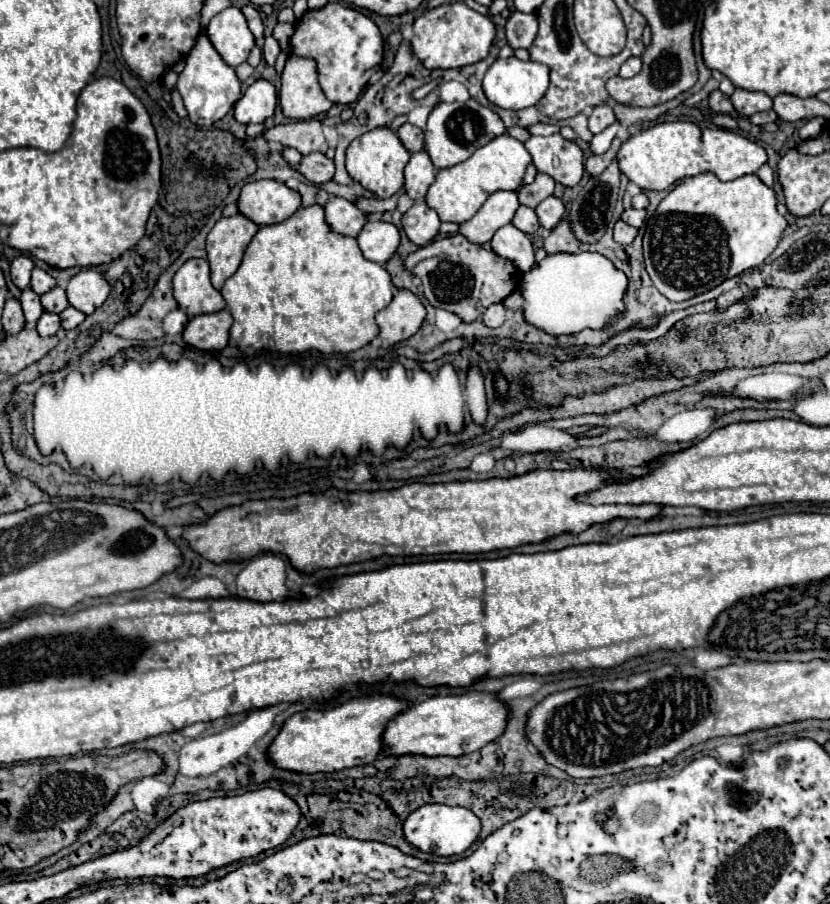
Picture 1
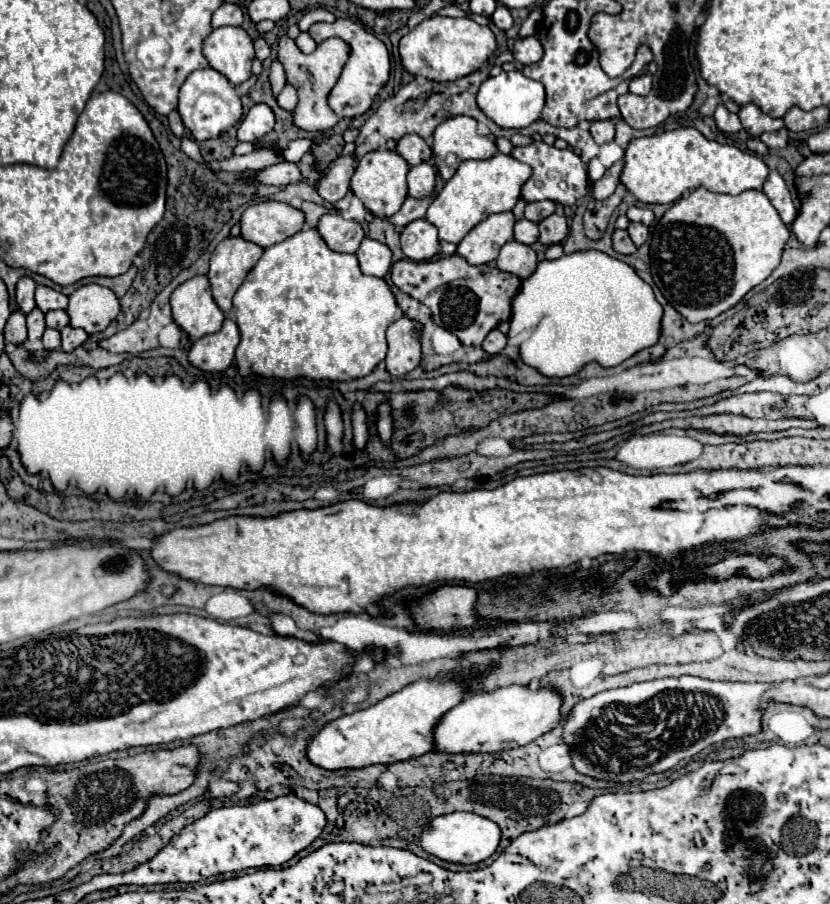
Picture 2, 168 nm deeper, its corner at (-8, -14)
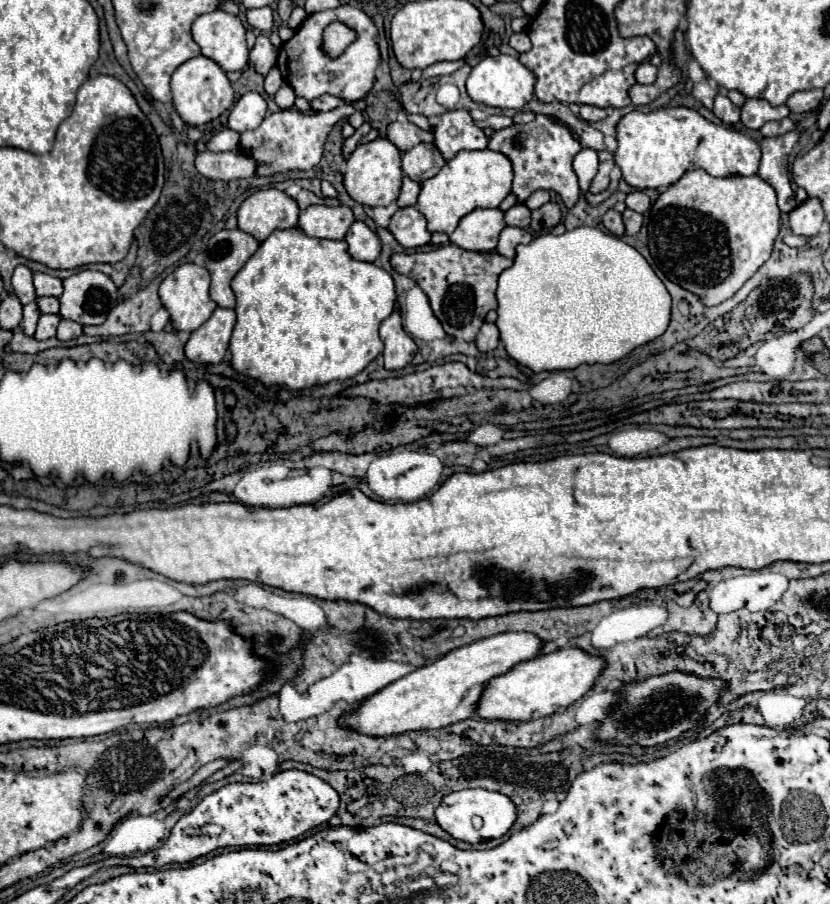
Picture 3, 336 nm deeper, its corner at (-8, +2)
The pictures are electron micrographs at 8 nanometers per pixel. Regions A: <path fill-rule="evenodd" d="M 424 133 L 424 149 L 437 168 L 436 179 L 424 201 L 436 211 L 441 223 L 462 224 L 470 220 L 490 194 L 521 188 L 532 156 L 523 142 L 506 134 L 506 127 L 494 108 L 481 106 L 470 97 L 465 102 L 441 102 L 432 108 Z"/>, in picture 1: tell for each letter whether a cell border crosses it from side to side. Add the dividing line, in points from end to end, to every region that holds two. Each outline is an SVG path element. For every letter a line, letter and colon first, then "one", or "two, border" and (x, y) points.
A: two, border (504, 133), (490, 139), (484, 145), (480, 145), (462, 161), (437, 170)

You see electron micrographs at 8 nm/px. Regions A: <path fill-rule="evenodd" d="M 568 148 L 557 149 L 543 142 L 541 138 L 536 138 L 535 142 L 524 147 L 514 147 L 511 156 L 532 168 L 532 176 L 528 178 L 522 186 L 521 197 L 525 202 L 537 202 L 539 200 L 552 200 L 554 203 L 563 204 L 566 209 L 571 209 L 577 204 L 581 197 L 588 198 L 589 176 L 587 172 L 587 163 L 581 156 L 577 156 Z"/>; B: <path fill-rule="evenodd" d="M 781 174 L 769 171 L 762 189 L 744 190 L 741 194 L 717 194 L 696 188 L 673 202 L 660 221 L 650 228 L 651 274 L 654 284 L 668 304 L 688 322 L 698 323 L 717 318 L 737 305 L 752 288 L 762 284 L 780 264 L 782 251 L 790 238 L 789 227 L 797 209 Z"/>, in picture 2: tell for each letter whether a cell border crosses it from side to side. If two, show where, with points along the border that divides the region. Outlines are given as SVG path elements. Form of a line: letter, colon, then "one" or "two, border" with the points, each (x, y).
A: one
B: two, border (761, 189), (769, 199), (779, 218), (788, 227)

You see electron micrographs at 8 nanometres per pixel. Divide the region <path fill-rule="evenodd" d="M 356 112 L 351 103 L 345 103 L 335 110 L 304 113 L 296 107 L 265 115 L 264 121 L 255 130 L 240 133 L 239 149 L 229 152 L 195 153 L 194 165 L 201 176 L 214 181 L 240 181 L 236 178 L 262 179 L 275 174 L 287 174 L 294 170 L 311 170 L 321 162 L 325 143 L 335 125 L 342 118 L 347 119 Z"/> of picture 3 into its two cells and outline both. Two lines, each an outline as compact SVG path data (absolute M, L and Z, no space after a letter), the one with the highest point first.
M345 103L335 110L304 113L296 107L265 115L264 121L255 130L240 133L239 150L254 159L255 178L262 179L275 174L287 174L294 170L311 170L321 162L325 143L335 125L342 118L347 119L356 112L351 103Z
M239 149L229 152L195 153L194 165L201 176L214 181L240 181L236 178L255 178L255 162Z

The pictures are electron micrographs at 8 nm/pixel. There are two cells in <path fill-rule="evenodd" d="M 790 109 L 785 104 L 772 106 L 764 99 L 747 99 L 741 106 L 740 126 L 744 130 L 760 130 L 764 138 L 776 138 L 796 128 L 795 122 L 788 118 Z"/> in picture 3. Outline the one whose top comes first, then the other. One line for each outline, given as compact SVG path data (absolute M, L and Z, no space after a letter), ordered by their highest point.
M747 99L741 106L740 126L744 124L744 130L760 130L764 124L772 121L783 120L790 114L790 109L785 104L772 106L764 99Z
M784 118L779 121L772 121L764 124L762 128L760 128L760 134L764 138L776 138L777 136L782 136L791 130L796 128L795 122L792 122L791 118Z

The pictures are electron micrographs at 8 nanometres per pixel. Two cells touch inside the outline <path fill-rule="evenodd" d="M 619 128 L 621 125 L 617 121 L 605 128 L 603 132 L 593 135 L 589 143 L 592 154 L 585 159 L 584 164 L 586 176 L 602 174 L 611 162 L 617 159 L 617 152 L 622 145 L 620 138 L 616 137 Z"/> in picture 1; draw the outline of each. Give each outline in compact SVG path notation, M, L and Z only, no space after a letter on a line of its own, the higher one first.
M617 121L608 126L608 128L605 128L603 132L593 135L589 143L589 150L596 155L604 154L604 152L609 150L612 139L616 137L616 132L619 128L621 128L621 125Z
M613 138L612 143L608 151L604 152L602 155L591 154L587 159L585 159L585 173L586 176L596 176L602 174L611 162L617 159L617 152L620 150L622 142L620 138Z

